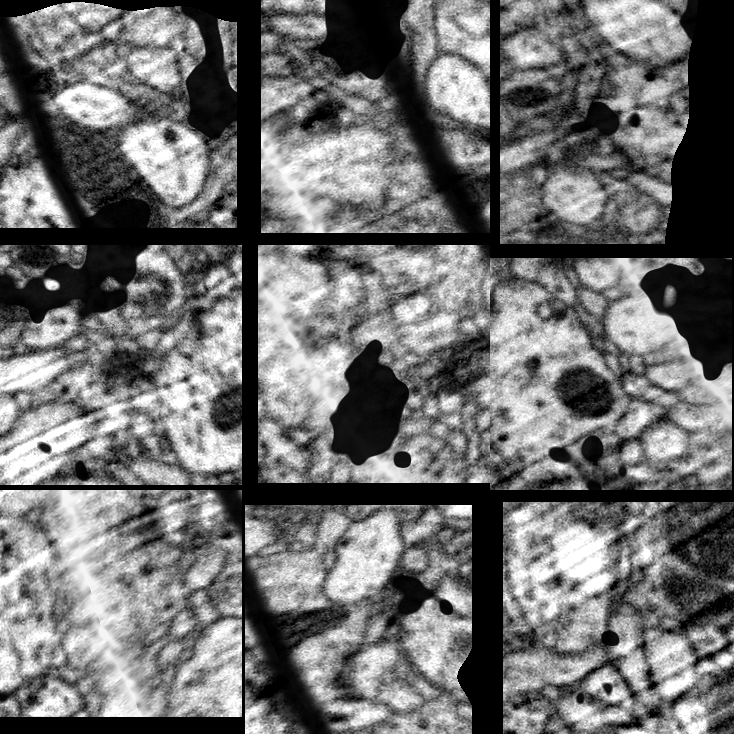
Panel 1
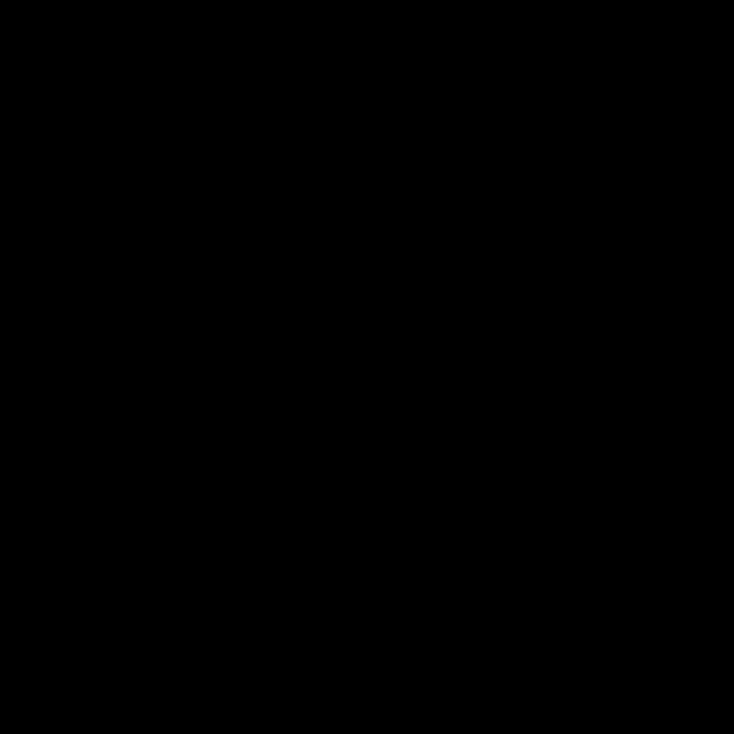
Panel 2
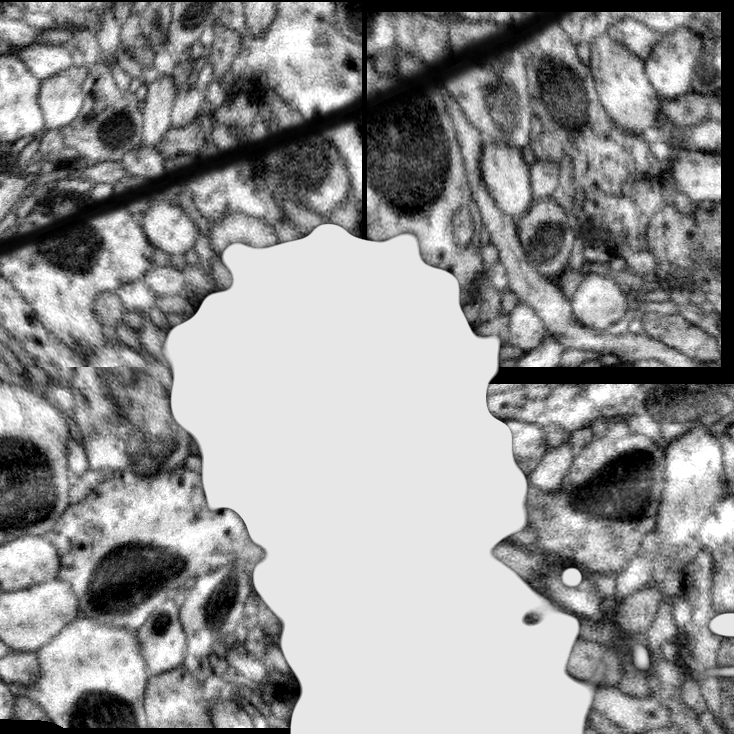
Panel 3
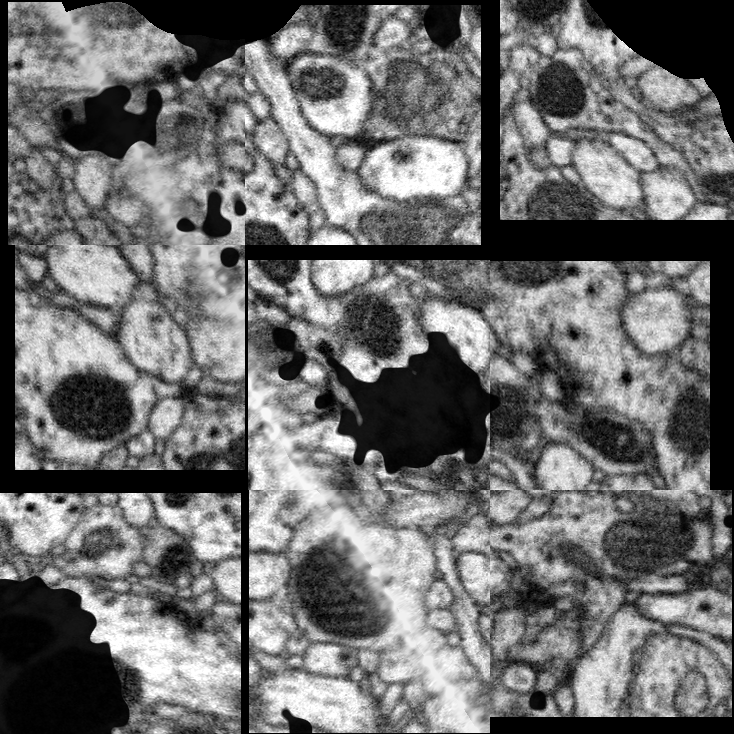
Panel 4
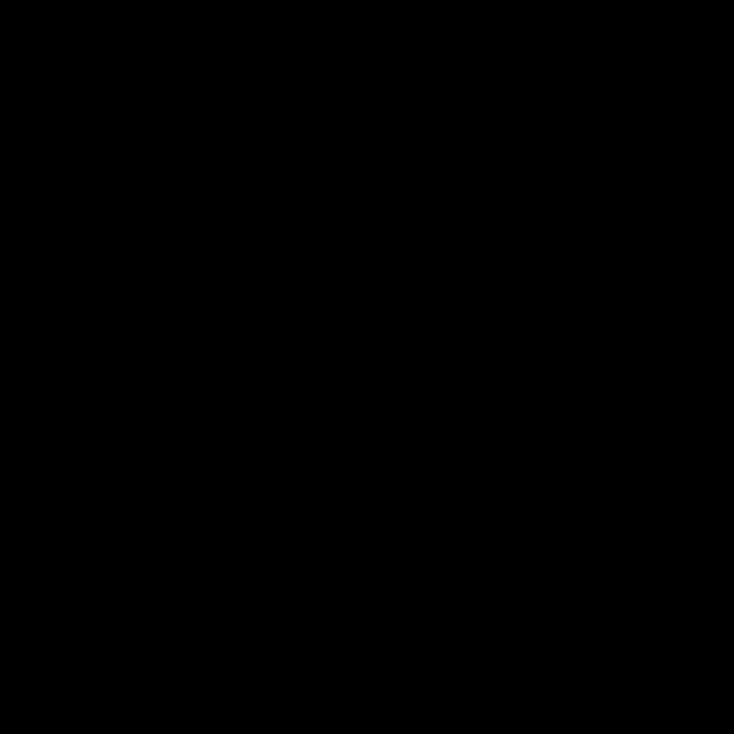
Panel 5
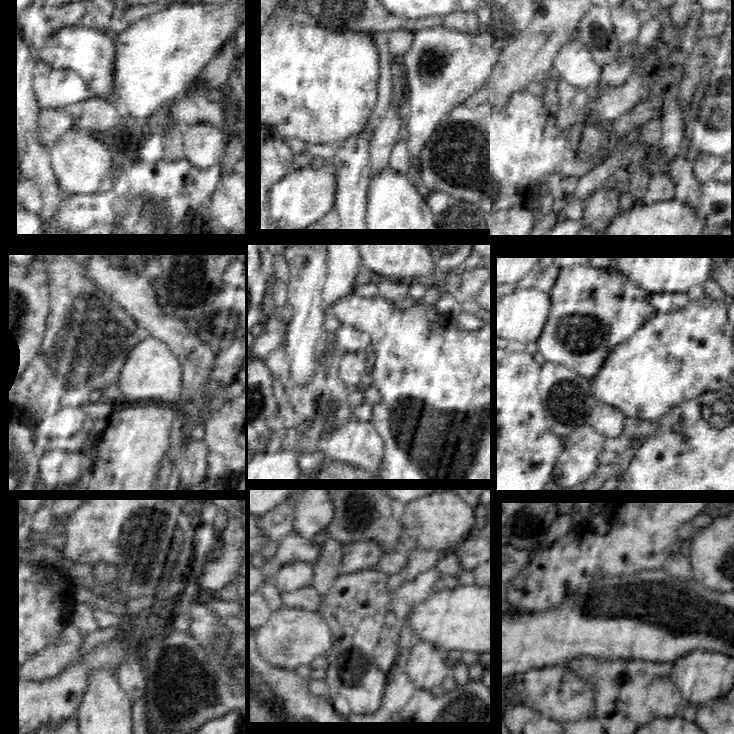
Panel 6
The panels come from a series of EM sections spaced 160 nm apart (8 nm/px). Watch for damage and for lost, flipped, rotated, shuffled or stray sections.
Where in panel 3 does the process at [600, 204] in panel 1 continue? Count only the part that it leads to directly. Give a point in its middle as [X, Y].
[599, 304]

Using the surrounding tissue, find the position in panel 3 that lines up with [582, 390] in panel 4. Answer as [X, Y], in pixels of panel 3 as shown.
[604, 235]

